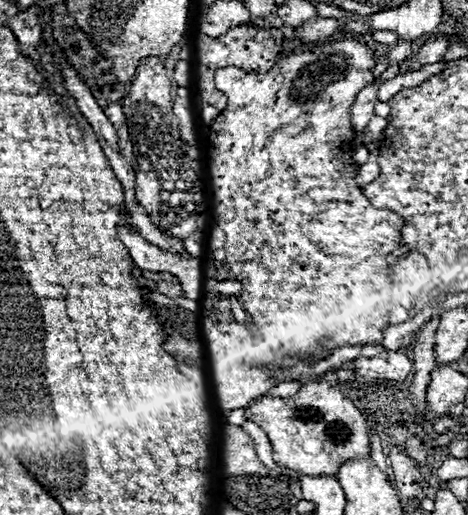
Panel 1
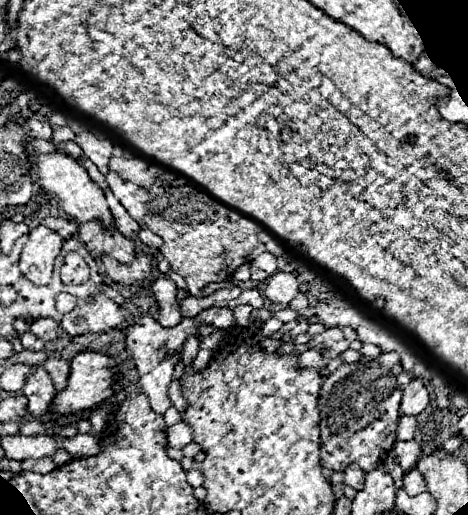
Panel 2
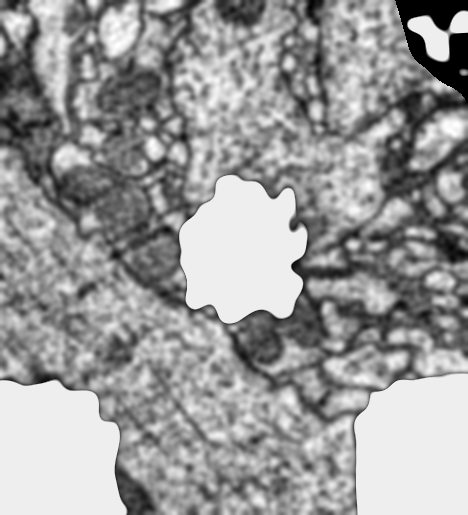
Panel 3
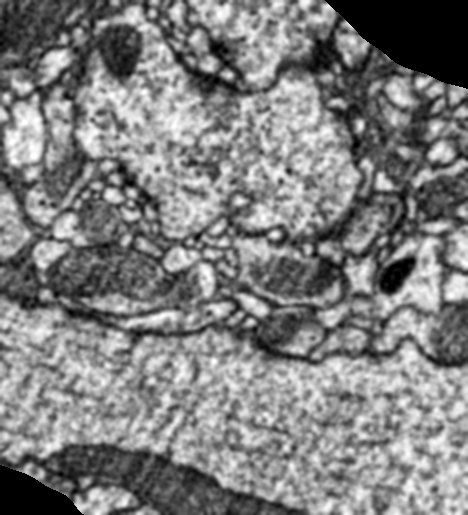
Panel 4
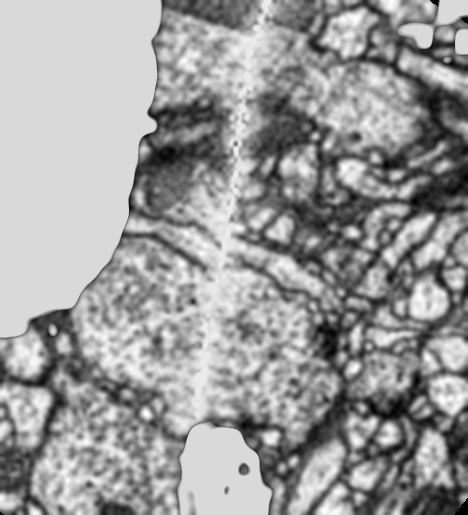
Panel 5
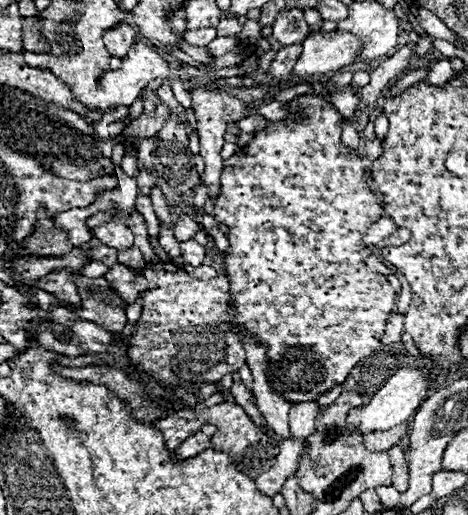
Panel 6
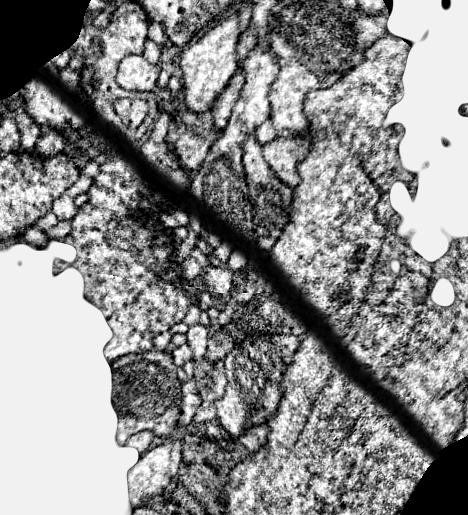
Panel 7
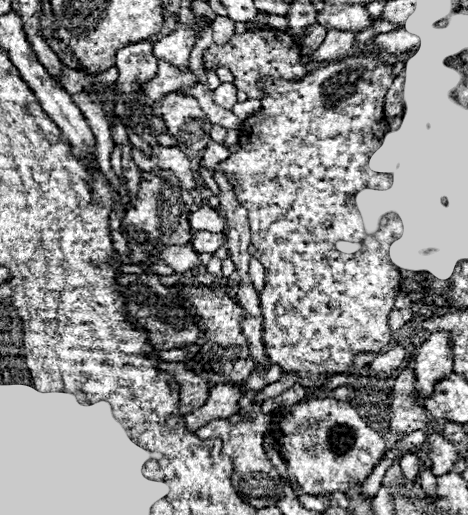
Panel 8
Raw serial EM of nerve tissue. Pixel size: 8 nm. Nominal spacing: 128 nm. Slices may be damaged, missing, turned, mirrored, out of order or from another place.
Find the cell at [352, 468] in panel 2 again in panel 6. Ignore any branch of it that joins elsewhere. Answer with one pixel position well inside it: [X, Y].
[330, 9]

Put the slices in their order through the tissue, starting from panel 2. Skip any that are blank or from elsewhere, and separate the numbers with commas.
2, 7, 3, 4, 1, 8, 5, 6

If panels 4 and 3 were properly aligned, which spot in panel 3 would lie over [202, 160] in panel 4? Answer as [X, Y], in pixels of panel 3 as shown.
[247, 158]

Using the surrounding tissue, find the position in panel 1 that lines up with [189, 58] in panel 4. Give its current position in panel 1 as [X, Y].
[361, 122]

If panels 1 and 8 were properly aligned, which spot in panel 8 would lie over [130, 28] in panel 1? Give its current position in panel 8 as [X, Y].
[115, 17]

